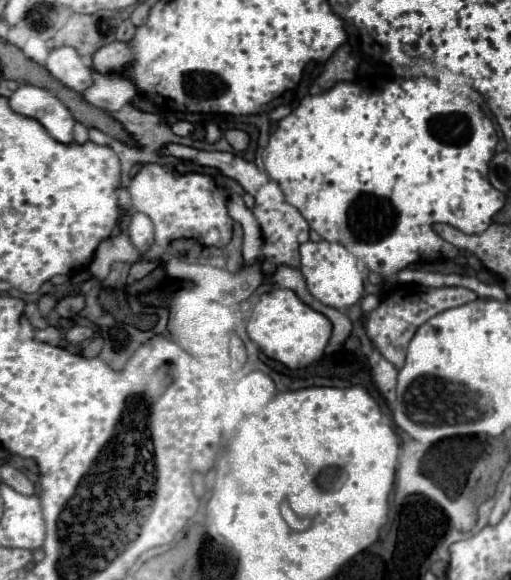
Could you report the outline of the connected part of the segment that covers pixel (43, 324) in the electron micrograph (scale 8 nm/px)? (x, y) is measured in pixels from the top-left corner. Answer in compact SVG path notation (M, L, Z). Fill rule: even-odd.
M27 304L27 306L25 306L25 316L27 316L27 320L29 320L35 328L47 328L47 320L41 316L37 304Z

